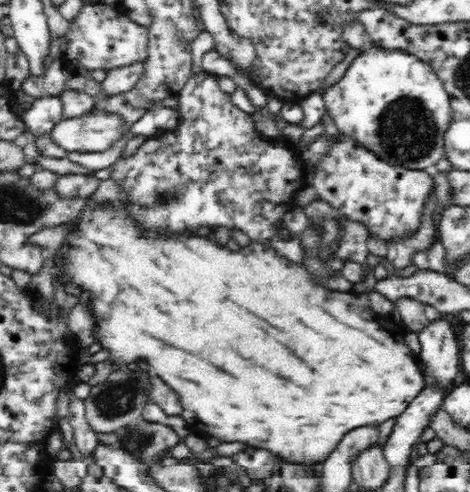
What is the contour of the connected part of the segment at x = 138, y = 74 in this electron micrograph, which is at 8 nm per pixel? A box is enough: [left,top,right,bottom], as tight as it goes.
[101,60,145,96]

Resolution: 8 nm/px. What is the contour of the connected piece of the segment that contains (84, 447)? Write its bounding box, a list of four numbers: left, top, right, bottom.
[69,397,98,465]

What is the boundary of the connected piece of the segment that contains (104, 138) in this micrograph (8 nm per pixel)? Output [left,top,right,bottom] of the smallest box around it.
[53,108,128,152]

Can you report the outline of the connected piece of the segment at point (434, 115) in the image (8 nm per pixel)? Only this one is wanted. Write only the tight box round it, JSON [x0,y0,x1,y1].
[322,44,453,171]

